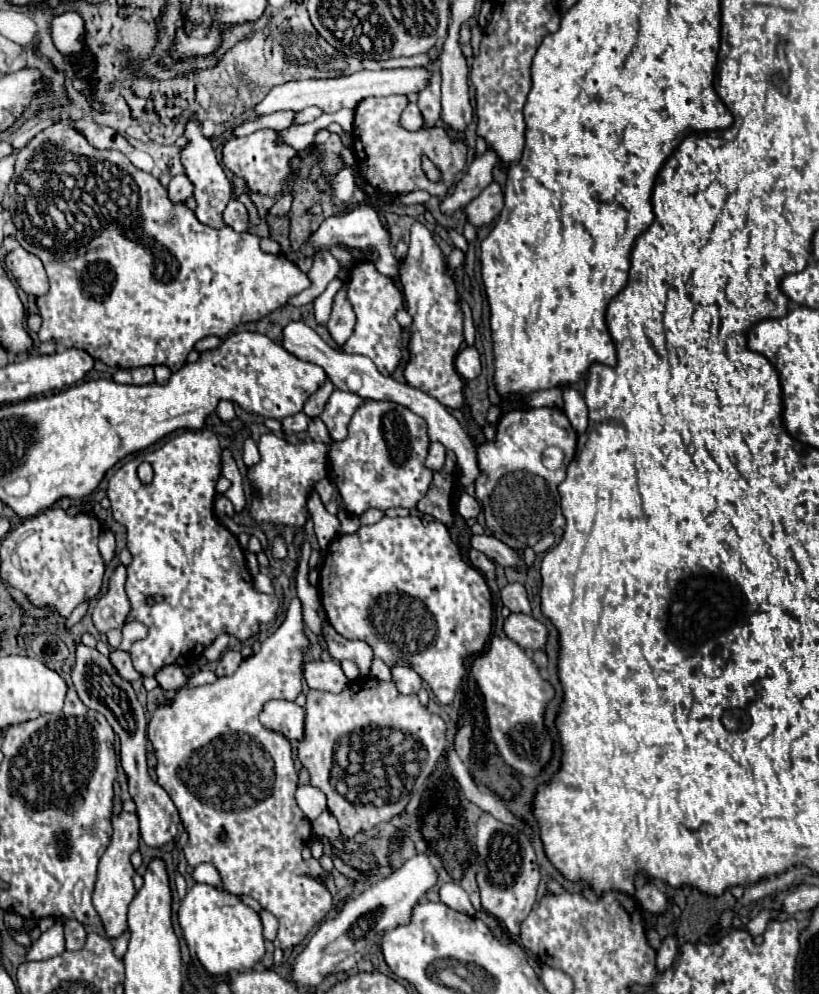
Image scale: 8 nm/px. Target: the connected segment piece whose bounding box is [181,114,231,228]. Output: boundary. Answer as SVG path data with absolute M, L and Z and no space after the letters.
M197 114L189 116L189 120L185 124L185 130L183 130L183 136L187 138L187 144L181 148L181 162L185 166L185 174L189 176L189 180L195 186L195 200L197 200L195 214L197 214L197 220L211 226L211 228L223 228L225 222L223 222L221 214L223 214L227 202L231 200L231 184L225 178L225 172L215 158L215 150L211 146L211 140L205 138L203 132L201 132L201 122L199 122Z

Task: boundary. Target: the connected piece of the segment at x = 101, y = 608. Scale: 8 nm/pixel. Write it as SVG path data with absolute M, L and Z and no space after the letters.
M117 566L111 580L109 592L99 598L97 606L93 608L93 624L99 632L109 632L113 628L123 628L129 616L129 598L125 594L125 566Z

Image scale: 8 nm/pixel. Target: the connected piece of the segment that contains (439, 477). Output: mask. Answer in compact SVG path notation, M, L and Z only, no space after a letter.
M433 472L433 482L427 494L419 500L417 510L421 514L433 516L435 520L443 522L447 528L453 526L453 512L451 512L451 494L455 488L457 476L447 472Z

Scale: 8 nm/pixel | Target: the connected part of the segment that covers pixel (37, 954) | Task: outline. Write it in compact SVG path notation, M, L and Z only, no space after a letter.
M57 920L47 932L41 934L41 938L29 948L27 952L27 962L39 960L39 958L53 958L65 950L65 940L63 940L63 924Z

